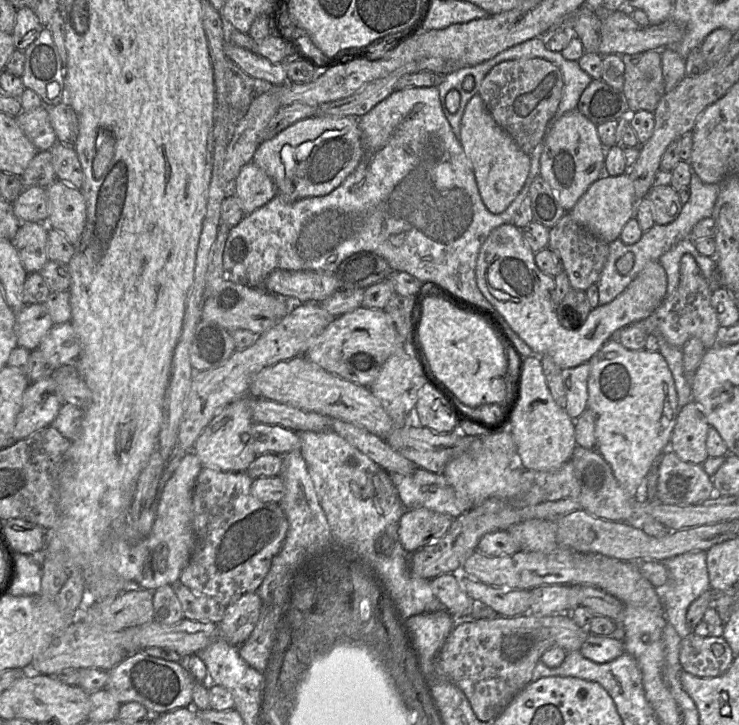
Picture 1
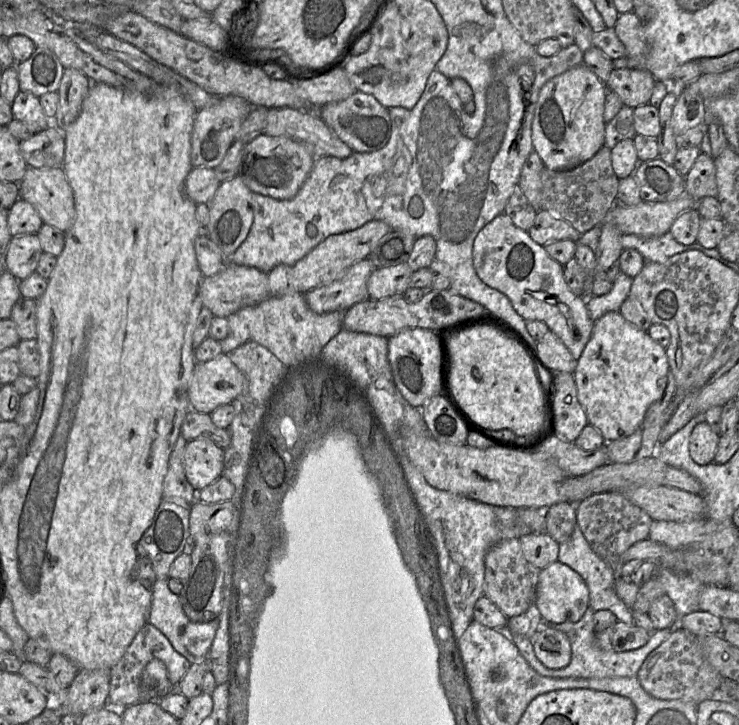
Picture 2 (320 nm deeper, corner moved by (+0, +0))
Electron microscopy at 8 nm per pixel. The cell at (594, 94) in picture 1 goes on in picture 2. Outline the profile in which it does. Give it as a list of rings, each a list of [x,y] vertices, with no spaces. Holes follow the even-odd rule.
[[[614,68],[605,86],[620,97],[623,105],[631,108],[649,104],[656,79],[647,69]]]

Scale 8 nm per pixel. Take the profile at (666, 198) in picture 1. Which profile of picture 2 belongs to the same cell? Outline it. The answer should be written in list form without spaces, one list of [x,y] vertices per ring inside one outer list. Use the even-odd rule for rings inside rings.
[[[660,157],[639,162],[633,176],[642,201],[668,202],[685,191],[685,178]]]

